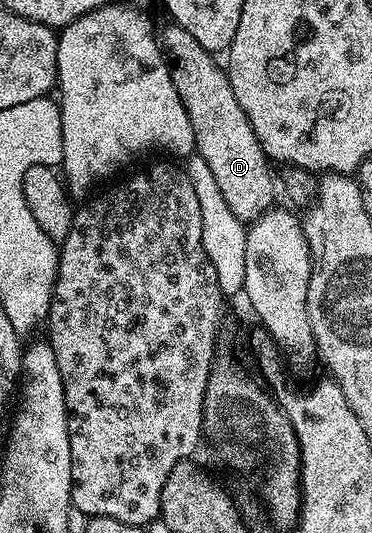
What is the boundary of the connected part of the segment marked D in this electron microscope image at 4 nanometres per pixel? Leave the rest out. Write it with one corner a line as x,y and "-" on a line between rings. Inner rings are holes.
173,23
167,25
163,33
161,30
160,41
170,60
172,83
192,123
196,153
208,163
232,214
243,223
251,223
268,212
276,201
276,177
270,174
271,162
256,139
256,131
252,131
252,123
248,123
248,115
244,115
232,91
227,70
214,62
217,61
215,54
200,47
200,43
196,43
184,27

